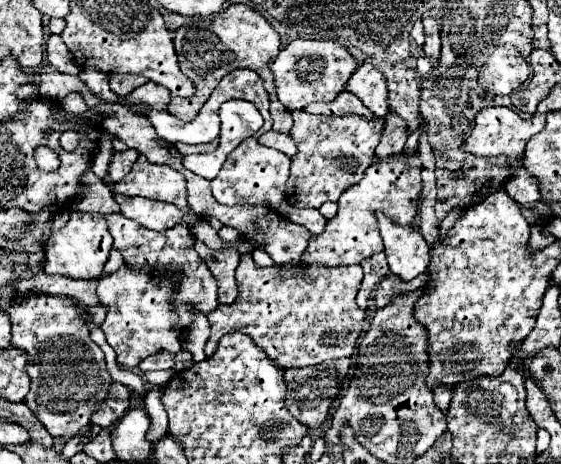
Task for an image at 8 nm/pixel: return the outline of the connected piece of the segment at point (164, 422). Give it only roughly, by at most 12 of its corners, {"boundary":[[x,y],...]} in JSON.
{"boundary":[[154,388],[144,398],[152,426],[146,434],[154,444],[168,432],[168,416]]}

